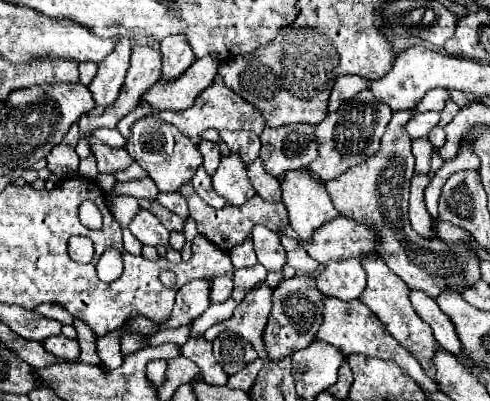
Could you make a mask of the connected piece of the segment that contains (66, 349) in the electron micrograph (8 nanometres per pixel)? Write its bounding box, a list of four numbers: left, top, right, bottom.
[42,334,80,360]

